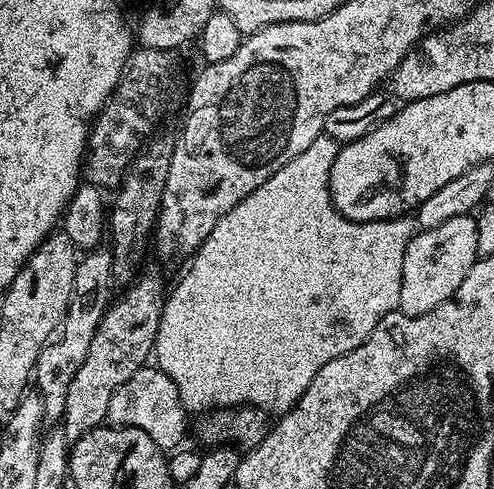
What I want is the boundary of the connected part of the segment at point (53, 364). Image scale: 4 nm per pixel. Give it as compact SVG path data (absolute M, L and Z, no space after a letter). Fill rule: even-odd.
M104 247L85 252L76 263L76 282L64 323L58 330L58 336L40 348L36 360L34 389L40 394L40 402L44 404L45 422L56 423L63 418L70 379L78 375L78 367L82 367L82 362L86 360L86 351L90 351L90 339L94 339L94 331L98 331L98 323L113 300L112 289L114 290L111 252Z

